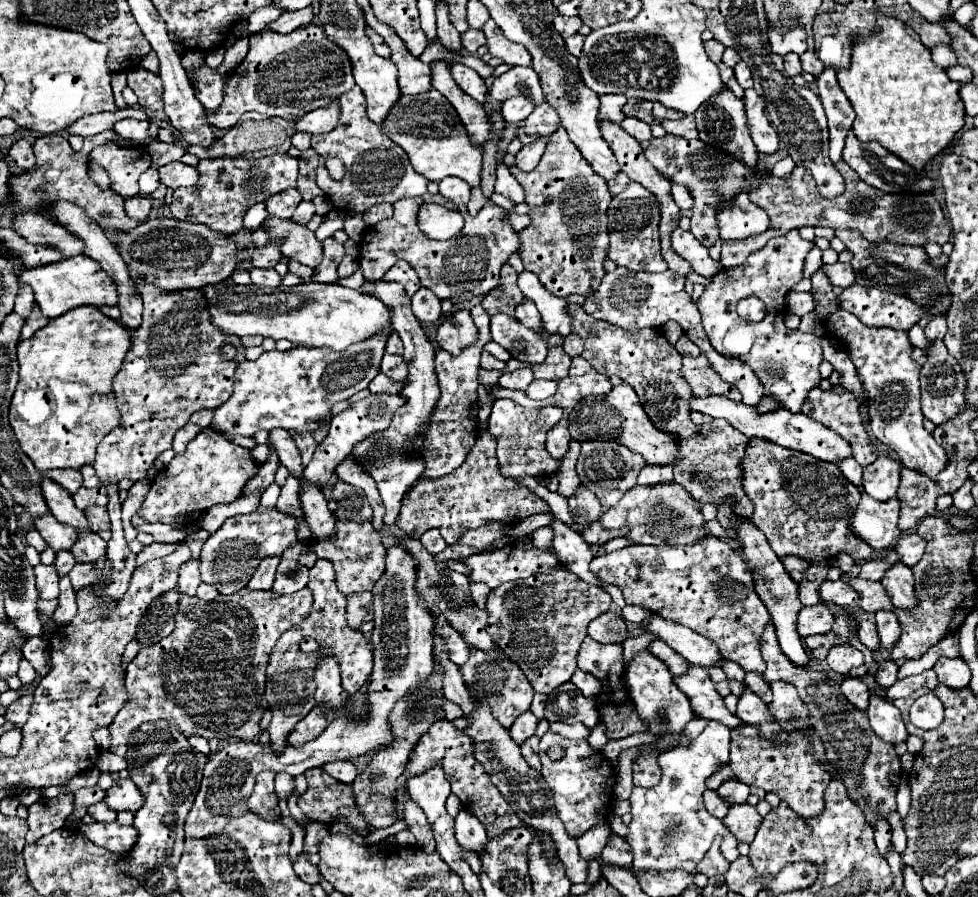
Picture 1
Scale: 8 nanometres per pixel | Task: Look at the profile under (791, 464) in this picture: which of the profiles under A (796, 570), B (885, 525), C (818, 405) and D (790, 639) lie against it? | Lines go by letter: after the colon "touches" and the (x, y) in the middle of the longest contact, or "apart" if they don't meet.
A: touches (796, 556)
B: touches (851, 528)
C: apart
D: touches (765, 537)

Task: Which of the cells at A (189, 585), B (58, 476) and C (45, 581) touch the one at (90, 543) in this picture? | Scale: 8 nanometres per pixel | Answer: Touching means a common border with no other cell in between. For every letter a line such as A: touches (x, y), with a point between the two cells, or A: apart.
A: apart
B: apart
C: apart

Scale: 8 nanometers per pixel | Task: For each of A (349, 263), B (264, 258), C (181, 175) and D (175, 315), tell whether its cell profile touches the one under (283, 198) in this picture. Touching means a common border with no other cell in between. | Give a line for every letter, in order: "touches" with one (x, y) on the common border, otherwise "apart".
A: apart
B: apart
C: apart
D: apart

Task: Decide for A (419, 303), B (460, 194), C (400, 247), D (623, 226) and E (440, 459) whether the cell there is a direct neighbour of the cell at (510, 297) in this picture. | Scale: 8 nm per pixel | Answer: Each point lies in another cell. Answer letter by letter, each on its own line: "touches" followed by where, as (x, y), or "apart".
A: apart
B: apart
C: touches (497, 286)
D: apart
E: touches (484, 309)

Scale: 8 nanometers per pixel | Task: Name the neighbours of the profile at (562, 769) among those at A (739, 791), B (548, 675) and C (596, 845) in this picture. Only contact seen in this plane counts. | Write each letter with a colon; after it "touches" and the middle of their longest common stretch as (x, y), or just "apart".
A: apart
B: apart
C: touches (592, 827)

